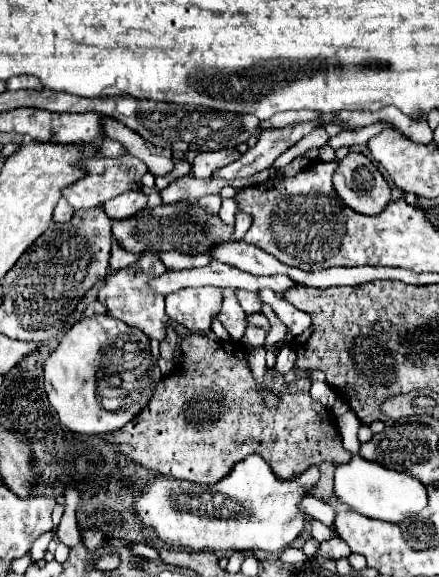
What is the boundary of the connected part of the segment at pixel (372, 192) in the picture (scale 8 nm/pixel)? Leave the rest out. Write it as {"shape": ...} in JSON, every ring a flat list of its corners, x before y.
{"shape":[[348,153,340,163,338,169,334,173,332,185,338,193,338,197,356,213,362,215,378,215,386,209,386,205,390,203,390,187,384,181,384,177,380,175,380,171,376,169,376,165,364,157,362,153]]}

